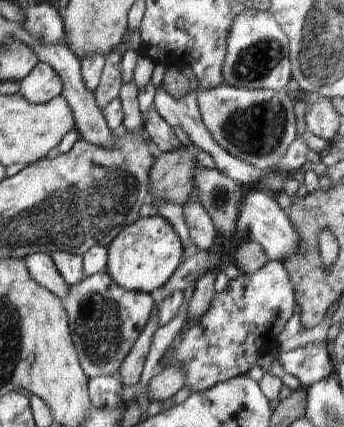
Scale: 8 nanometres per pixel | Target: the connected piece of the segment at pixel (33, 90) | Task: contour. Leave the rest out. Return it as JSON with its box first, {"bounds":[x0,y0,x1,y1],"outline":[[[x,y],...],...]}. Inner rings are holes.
{"bounds":[19,62,62,103],"outline":[[[37,62],[20,81],[19,92],[29,103],[47,103],[62,94],[62,79],[47,62]]]}

